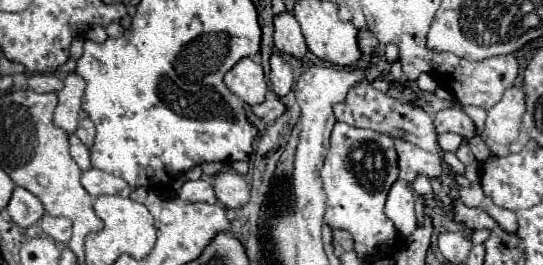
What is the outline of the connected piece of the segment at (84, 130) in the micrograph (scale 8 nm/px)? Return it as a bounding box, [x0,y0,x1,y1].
[76,118,94,148]

